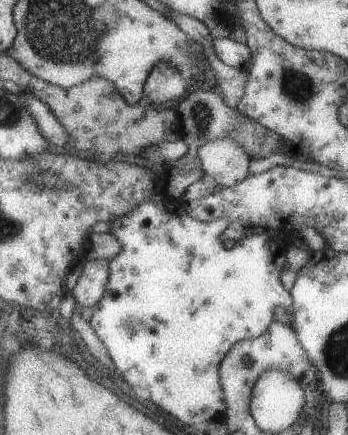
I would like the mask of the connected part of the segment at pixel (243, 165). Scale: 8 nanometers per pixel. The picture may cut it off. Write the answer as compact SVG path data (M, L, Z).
M230 137L205 144L198 154L205 174L212 176L219 186L234 186L250 174L252 158L241 143Z

